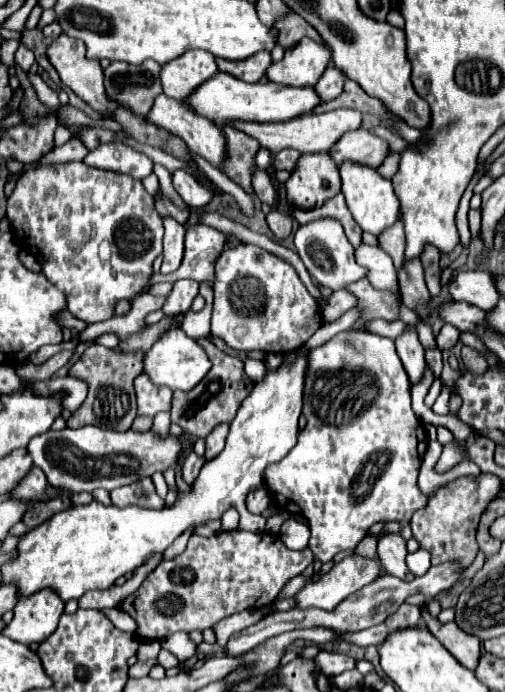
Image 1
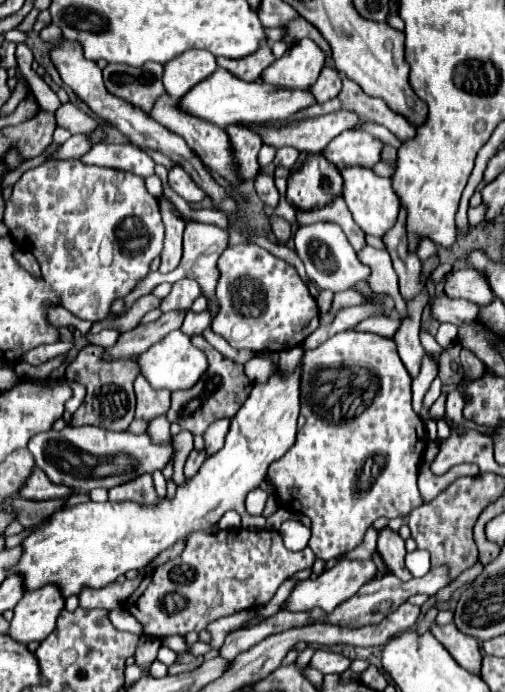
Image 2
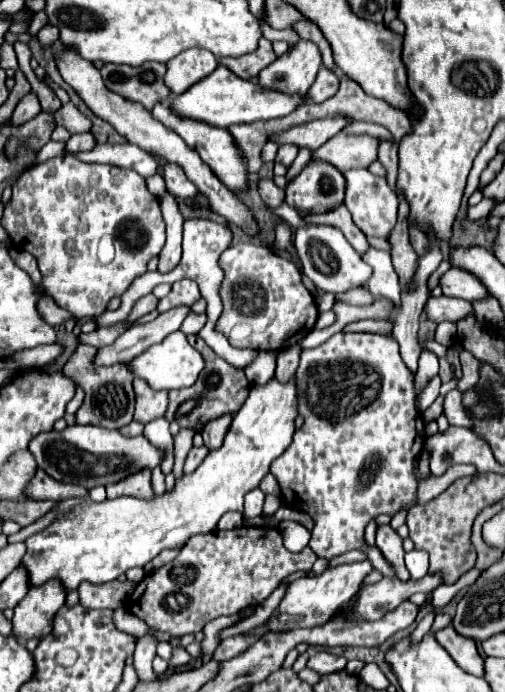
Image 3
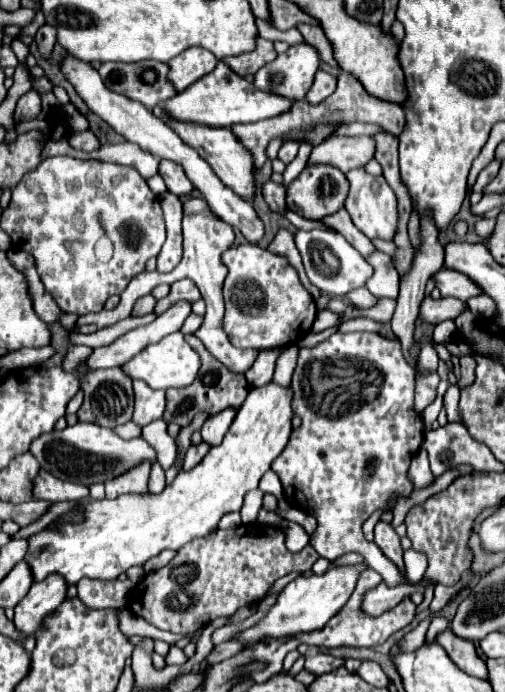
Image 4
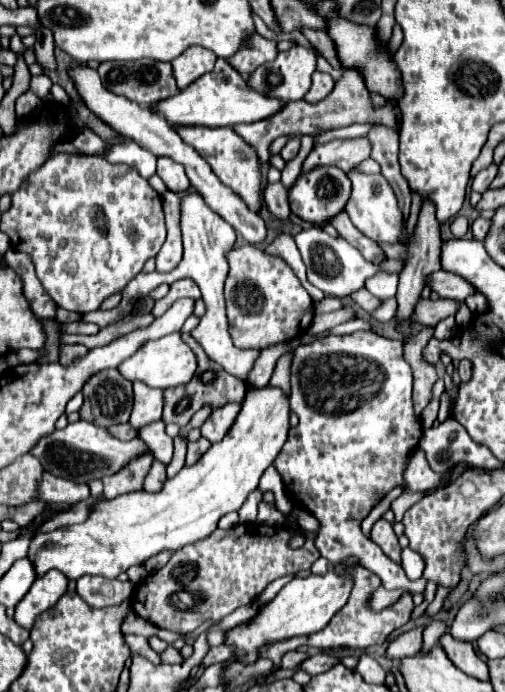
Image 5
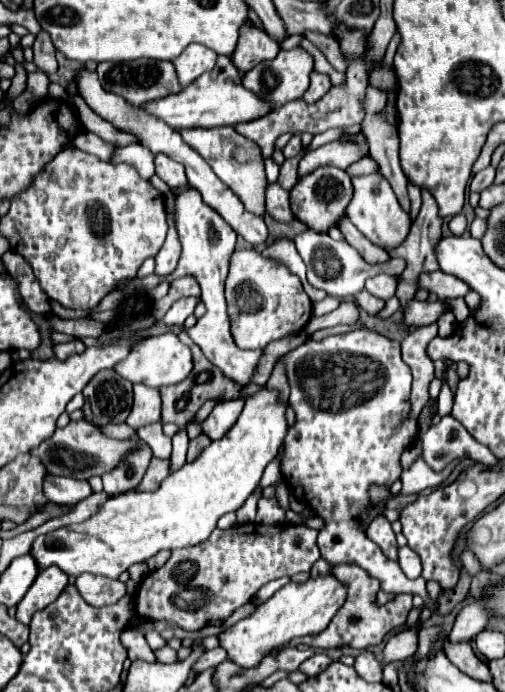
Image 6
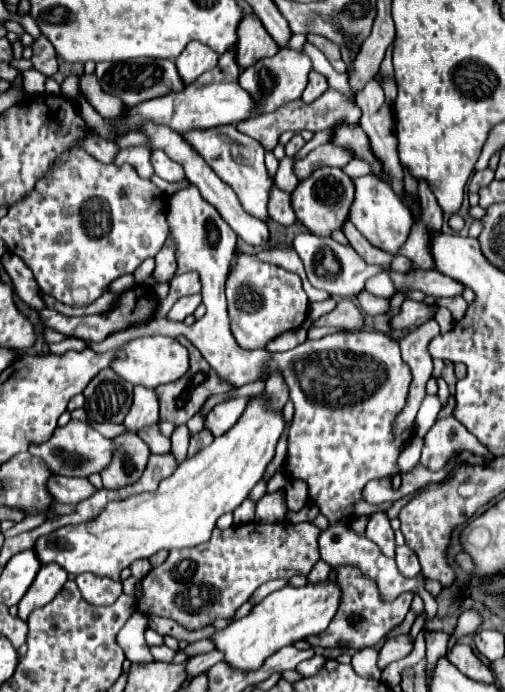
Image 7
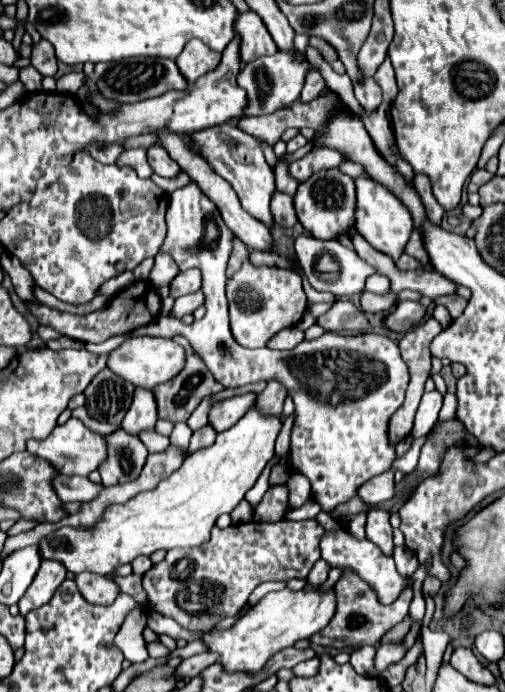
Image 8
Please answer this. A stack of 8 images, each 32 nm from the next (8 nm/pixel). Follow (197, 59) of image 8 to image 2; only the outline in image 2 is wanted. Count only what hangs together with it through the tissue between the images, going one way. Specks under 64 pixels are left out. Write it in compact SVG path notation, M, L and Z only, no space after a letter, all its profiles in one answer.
M188 50L164 64L164 88L168 96L180 98L194 84L208 78L218 68L216 58L204 50Z

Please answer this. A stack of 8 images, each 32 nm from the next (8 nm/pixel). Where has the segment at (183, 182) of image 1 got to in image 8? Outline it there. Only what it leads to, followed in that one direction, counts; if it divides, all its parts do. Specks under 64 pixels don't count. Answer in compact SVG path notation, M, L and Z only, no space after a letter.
M154 144L154 146L148 148L148 164L152 166L152 170L154 170L156 174L168 176L168 178L176 176L178 170L180 170L180 166L178 166L178 164L168 156L168 152L164 152L164 148L160 148L158 144Z

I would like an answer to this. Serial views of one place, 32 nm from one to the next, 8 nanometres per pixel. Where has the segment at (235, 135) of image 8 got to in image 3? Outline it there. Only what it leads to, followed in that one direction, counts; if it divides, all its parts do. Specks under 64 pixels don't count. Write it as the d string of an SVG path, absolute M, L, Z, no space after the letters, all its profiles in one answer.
M156 104L152 108L152 116L160 120L164 126L168 126L170 130L174 130L190 148L194 148L200 154L200 158L212 168L212 172L232 192L238 192L238 194L248 192L248 168L244 164L244 156L240 156L240 148L236 148L236 140L232 140L232 134L226 128L216 128L198 120L182 120L168 108L168 104Z

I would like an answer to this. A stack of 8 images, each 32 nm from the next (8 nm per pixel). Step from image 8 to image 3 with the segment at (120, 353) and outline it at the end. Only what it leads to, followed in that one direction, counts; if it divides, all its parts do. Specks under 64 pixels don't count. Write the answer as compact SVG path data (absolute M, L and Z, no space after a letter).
M182 332L168 334L162 342L154 344L152 348L144 350L140 356L136 356L132 362L128 362L128 368L132 368L132 374L136 378L146 380L154 390L172 390L172 388L186 388L192 386L204 368L204 360L198 350L194 350L186 336Z

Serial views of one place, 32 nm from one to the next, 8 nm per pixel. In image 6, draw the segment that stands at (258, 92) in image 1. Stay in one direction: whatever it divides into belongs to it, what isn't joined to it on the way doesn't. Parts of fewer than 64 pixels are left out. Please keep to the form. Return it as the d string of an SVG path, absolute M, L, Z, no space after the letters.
M218 56L218 64L186 86L182 92L164 96L160 100L152 100L152 104L140 106L150 116L156 116L170 124L174 130L188 130L188 128L216 128L216 126L236 126L240 122L248 122L260 118L270 112L270 104L262 102L250 90L244 90L240 82L238 68L232 66L230 56Z

